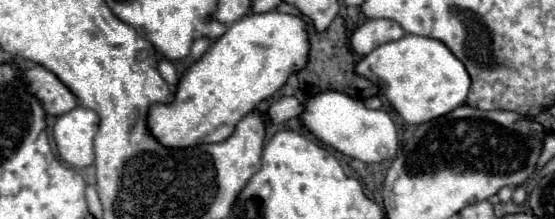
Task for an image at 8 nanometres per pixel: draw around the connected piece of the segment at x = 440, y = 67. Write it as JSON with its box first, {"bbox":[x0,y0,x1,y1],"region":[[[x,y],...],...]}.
{"bbox":[356,35,472,125],"region":[[[404,35],[400,41],[380,45],[356,65],[356,73],[382,83],[386,87],[386,99],[412,125],[438,119],[464,105],[472,83],[464,63],[442,41],[420,35]]]}

